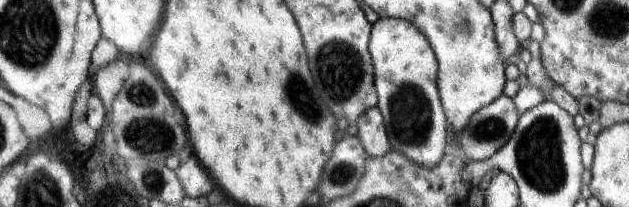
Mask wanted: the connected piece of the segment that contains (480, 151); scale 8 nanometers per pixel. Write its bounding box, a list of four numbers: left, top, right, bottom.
[451,96,519,162]

